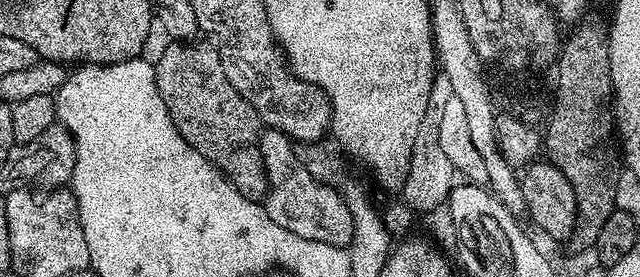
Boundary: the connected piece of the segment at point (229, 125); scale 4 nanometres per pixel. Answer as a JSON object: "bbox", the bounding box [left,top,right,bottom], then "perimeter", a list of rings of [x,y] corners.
{"bbox":[154,41,266,201],"perimeter":[[[170,41],[154,63],[156,85],[176,129],[188,145],[196,149],[220,171],[240,194],[257,201],[266,197],[266,170],[262,156],[264,124],[256,109],[240,97],[228,81],[218,50],[209,42]]]}

